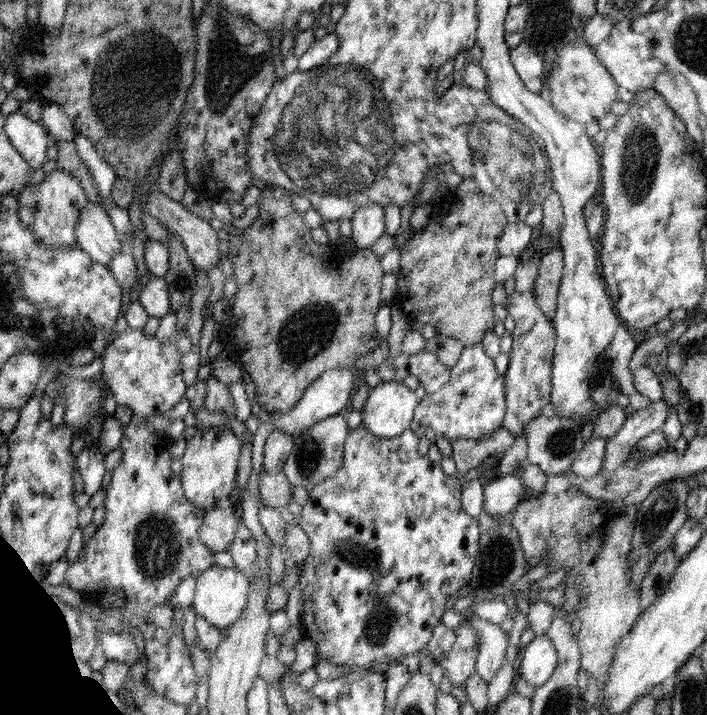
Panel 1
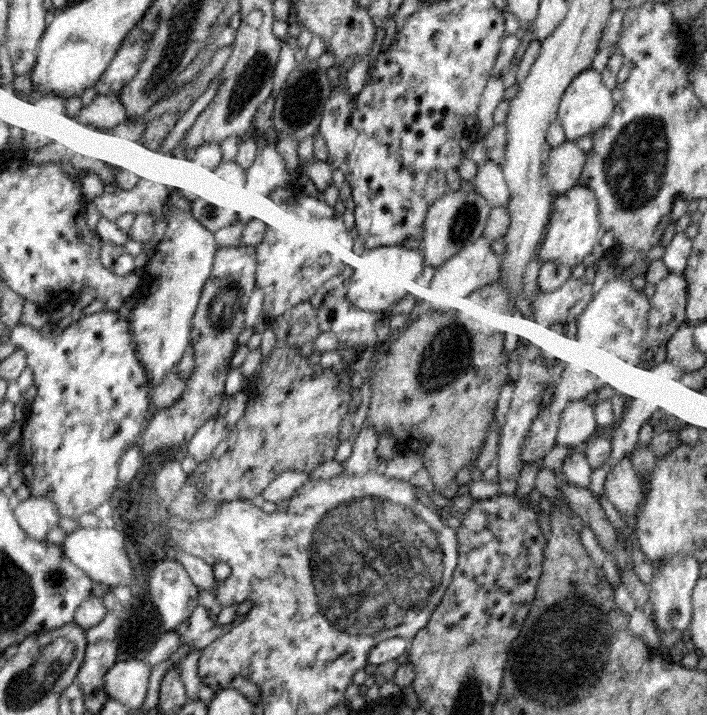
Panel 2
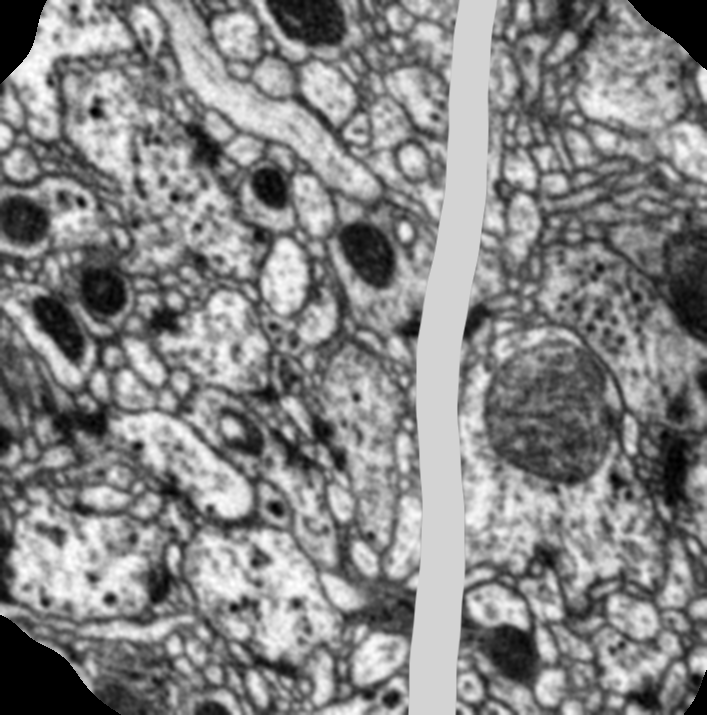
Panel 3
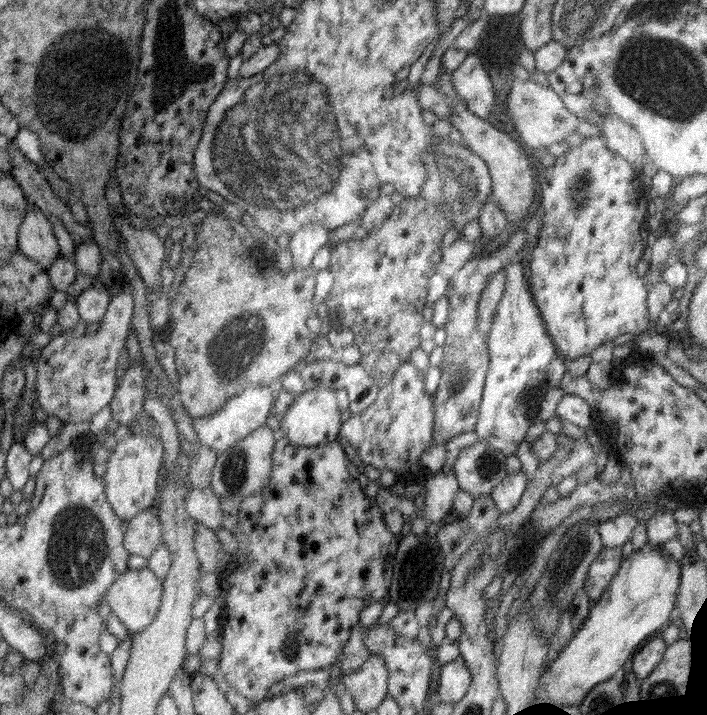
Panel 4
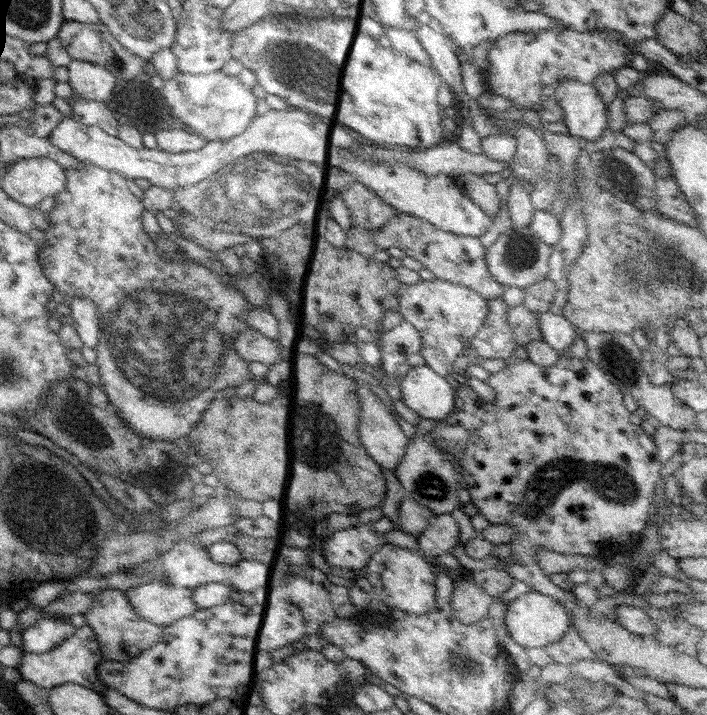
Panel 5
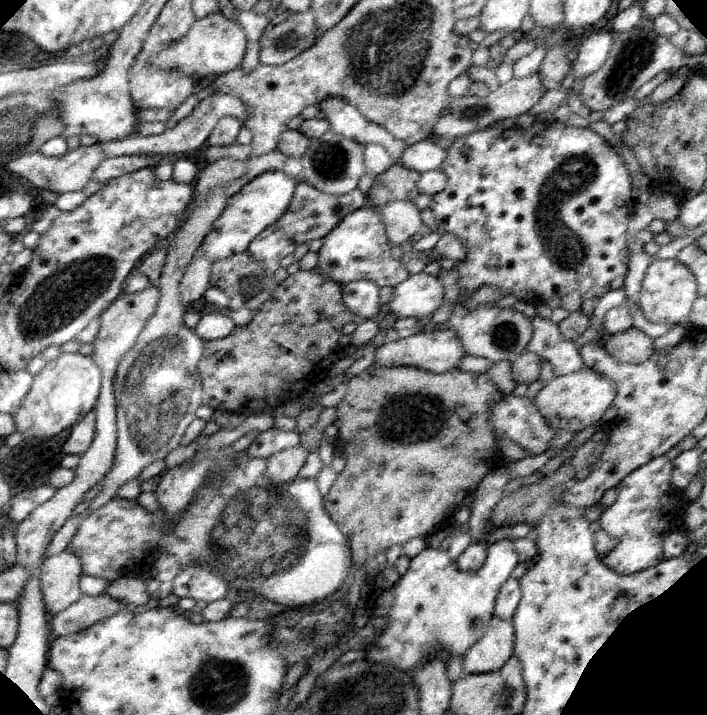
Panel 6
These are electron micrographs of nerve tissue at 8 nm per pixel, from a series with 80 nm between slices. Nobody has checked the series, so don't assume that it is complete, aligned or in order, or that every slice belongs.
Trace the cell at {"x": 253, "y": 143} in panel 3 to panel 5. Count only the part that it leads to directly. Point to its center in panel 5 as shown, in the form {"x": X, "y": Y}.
{"x": 443, "y": 532}

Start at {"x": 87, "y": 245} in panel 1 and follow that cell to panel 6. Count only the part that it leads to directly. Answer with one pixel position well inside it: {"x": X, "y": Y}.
{"x": 488, "y": 651}

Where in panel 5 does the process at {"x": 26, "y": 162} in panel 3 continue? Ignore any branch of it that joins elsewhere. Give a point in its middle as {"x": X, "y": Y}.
{"x": 617, "y": 354}

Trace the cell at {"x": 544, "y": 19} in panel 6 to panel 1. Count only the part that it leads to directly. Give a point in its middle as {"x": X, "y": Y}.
{"x": 514, "y": 712}

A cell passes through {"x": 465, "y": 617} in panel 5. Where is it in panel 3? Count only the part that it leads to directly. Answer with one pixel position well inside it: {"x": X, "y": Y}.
{"x": 272, "y": 76}

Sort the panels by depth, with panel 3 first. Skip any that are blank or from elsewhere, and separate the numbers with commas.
3, 2, 4, 1, 5, 6

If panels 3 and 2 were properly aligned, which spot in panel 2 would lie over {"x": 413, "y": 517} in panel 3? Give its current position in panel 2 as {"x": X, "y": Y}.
{"x": 226, "y": 521}

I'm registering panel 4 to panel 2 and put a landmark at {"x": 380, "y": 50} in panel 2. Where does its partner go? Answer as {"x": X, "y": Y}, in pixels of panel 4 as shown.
{"x": 344, "y": 628}

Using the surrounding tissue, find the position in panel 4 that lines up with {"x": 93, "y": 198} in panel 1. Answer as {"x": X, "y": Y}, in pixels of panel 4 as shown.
{"x": 33, "y": 193}

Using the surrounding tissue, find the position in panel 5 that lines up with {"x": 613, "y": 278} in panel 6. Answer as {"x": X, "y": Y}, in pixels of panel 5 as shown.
{"x": 524, "y": 562}

